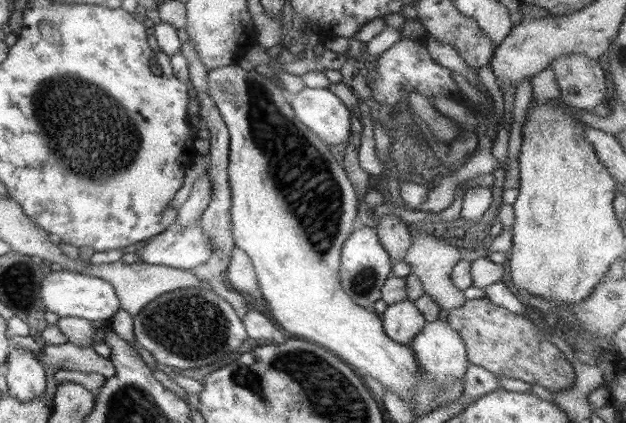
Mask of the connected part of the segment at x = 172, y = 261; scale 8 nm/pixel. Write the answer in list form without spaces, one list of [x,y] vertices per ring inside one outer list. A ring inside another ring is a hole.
[[[198,221],[185,227],[177,224],[168,226],[148,238],[146,244],[134,252],[139,257],[139,263],[187,271],[204,264],[211,253],[209,239],[203,235]]]

